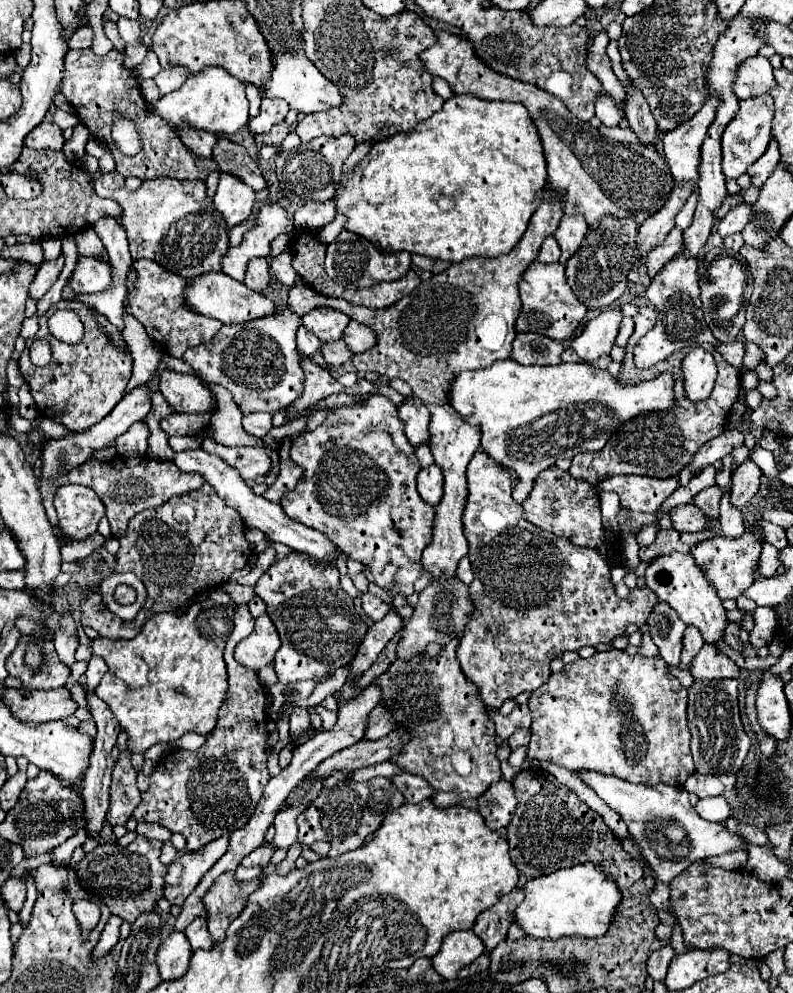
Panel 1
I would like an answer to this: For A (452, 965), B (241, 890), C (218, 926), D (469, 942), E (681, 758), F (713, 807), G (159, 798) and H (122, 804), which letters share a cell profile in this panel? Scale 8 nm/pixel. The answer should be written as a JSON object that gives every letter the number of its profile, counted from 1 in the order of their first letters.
{"A":1,"B":2,"C":2,"D":1,"E":3,"F":4,"G":5,"H":6}

